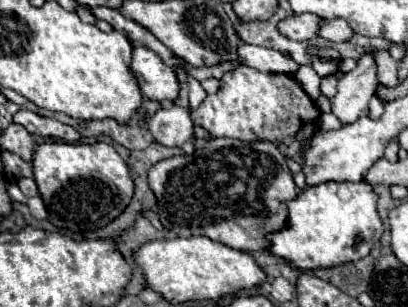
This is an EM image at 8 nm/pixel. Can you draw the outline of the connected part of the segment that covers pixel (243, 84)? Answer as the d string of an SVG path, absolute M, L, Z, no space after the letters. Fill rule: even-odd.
M240 66L234 72L228 72L222 76L222 88L216 94L208 94L206 100L196 108L190 110L194 124L206 128L210 132L212 138L236 138L236 140L246 140L246 142L254 142L254 140L274 140L280 148L282 154L286 158L294 158L298 162L302 162L302 148L306 146L308 138L318 130L318 118L320 118L320 110L318 106L308 98L308 94L296 84L296 80L292 76L286 74L278 74L278 76L270 76L266 72L258 72L256 68L250 66Z

